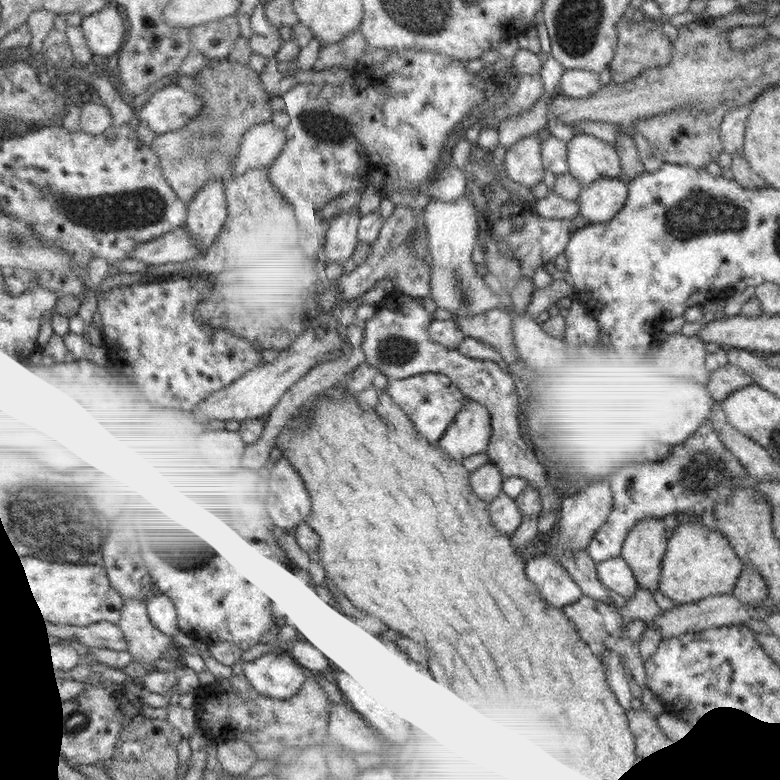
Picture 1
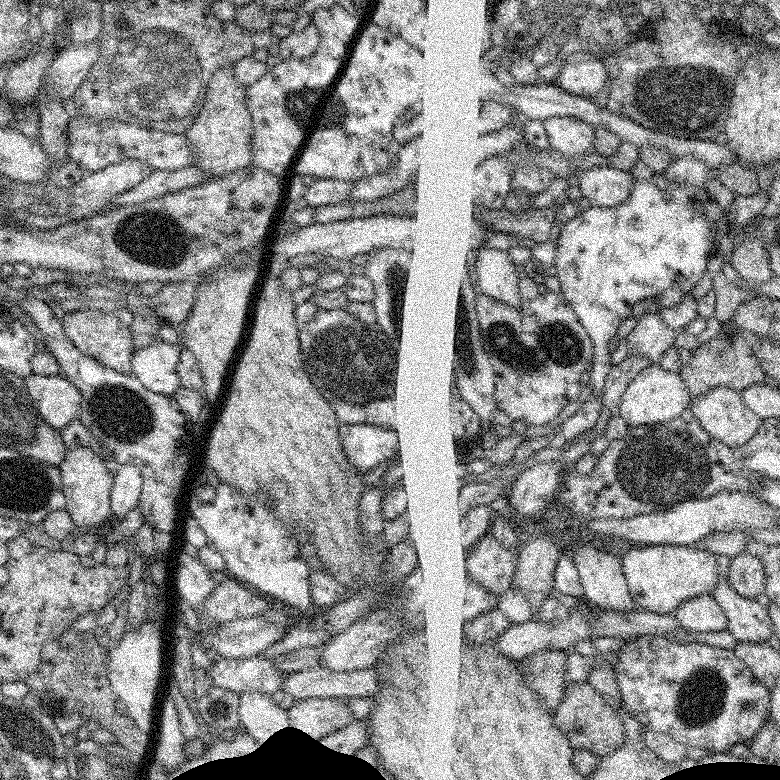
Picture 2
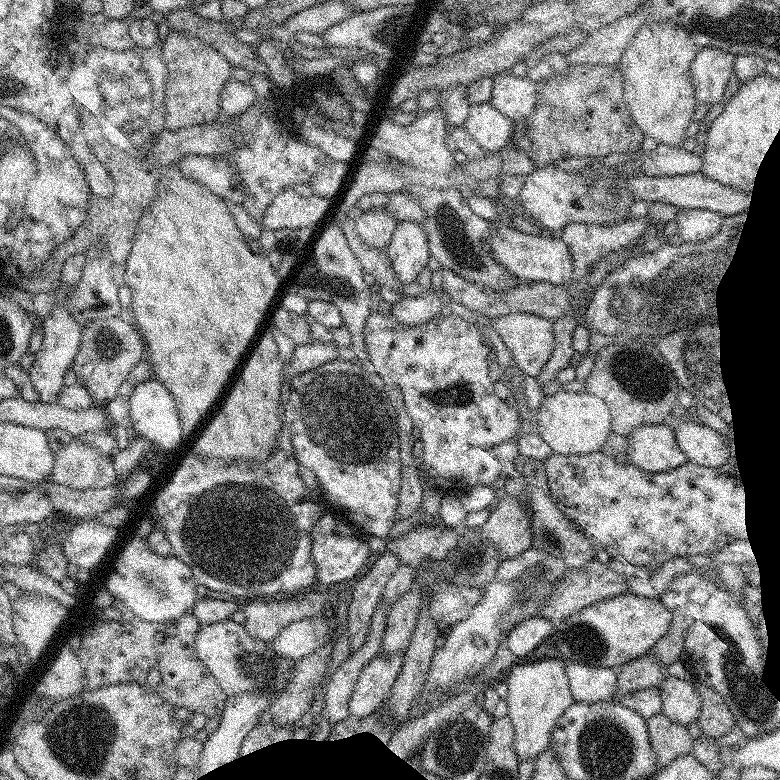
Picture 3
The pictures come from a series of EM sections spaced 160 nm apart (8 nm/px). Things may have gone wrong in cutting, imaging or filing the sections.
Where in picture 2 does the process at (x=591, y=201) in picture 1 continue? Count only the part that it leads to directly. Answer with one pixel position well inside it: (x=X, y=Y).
(x=606, y=187)

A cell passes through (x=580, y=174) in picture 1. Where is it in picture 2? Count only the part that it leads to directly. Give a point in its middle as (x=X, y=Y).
(x=570, y=138)

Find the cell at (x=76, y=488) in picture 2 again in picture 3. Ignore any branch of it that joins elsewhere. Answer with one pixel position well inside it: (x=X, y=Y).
(x=79, y=465)

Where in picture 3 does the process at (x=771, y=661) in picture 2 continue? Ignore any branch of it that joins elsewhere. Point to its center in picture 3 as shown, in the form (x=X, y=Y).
(x=671, y=741)

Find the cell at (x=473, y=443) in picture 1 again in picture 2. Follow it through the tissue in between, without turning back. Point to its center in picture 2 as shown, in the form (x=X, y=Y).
(x=366, y=447)

